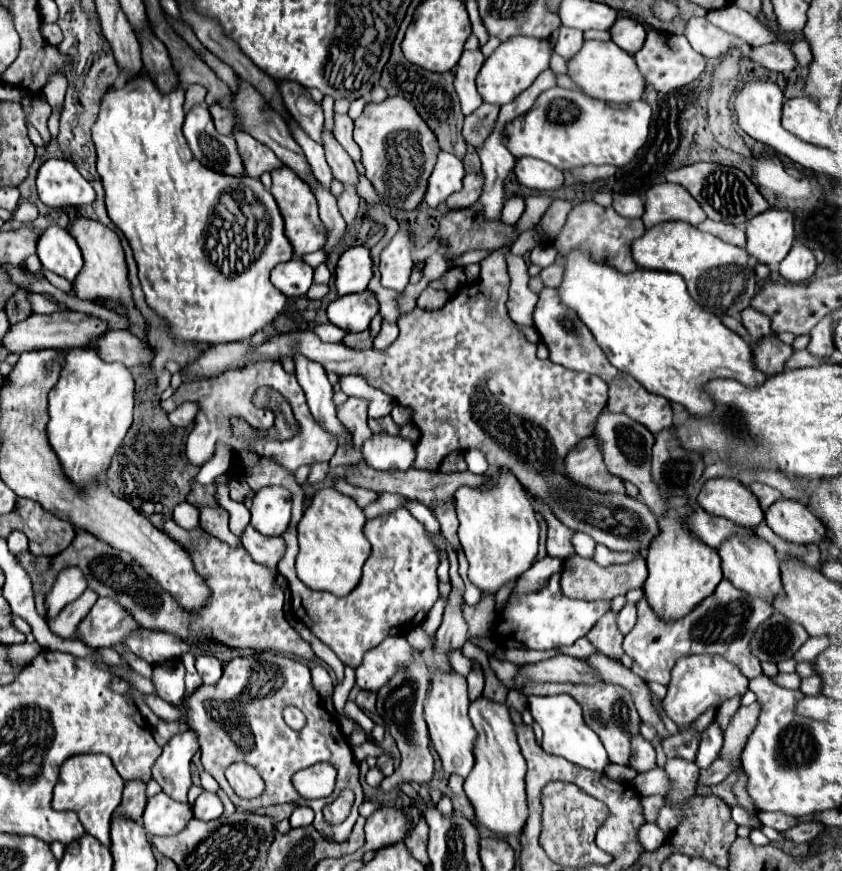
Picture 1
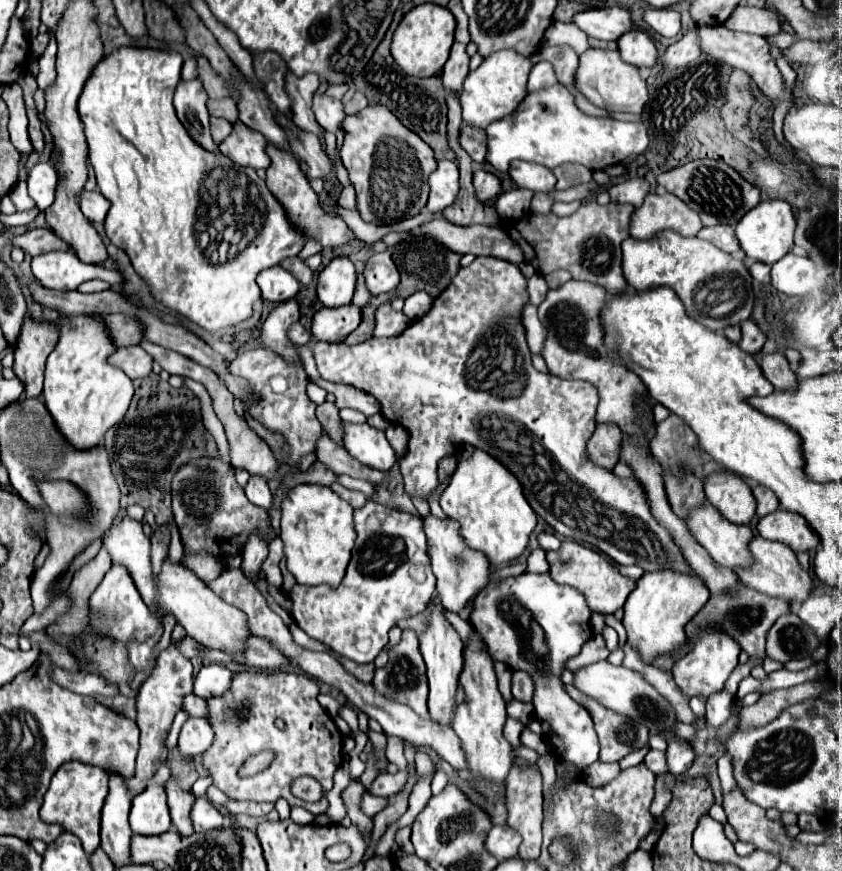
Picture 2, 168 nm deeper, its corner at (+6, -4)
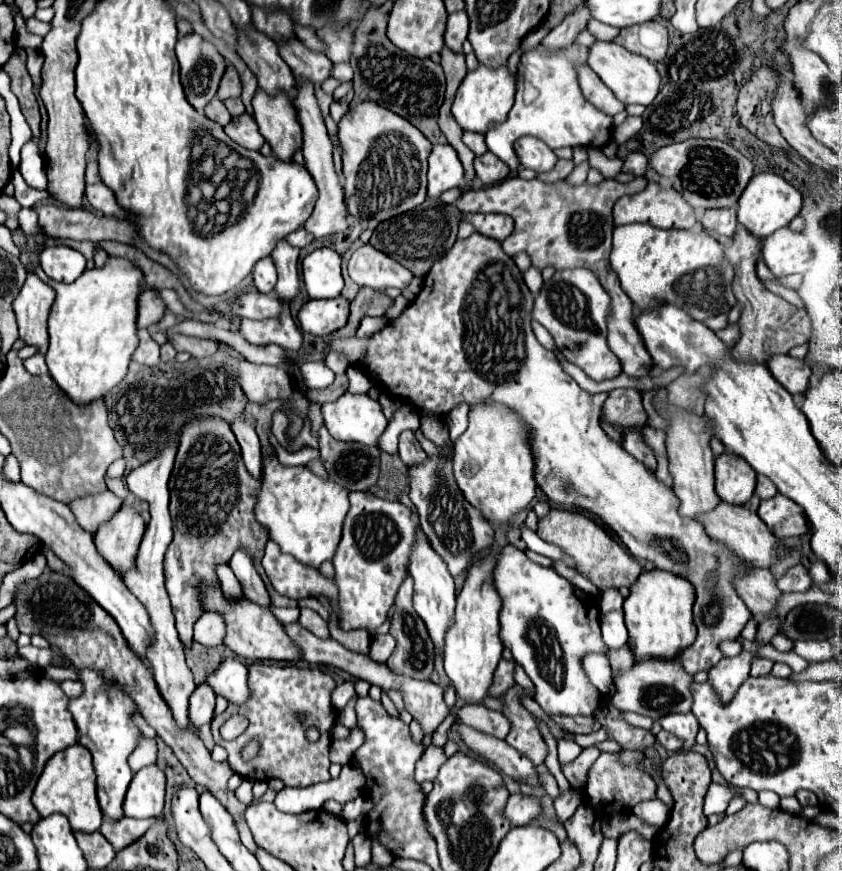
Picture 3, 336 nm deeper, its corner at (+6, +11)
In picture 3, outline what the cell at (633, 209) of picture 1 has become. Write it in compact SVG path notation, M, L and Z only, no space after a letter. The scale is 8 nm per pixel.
M632 152L632 154L626 156L624 166L622 166L622 172L634 174L634 176L644 176L646 174L646 166L648 166L646 156L640 154L640 152Z

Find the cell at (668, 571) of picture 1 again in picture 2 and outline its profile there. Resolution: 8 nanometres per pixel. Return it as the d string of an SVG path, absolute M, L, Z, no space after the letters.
M670 569L644 573L624 605L622 623L630 647L634 647L648 665L652 665L658 655L674 655L674 651L686 643L686 623L706 605L708 597L710 593L698 575L674 573Z

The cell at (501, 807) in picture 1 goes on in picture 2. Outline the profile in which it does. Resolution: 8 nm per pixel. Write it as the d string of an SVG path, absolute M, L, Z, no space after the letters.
M476 631L470 633L468 643L464 647L464 667L460 675L460 687L466 693L466 699L462 705L456 707L456 715L452 719L452 729L462 739L462 747L468 759L468 769L476 775L474 787L482 791L486 797L496 799L504 793L504 783L510 767L512 767L512 747L502 735L502 727L506 723L506 701L502 699L498 691L498 681L494 673L494 659L488 655L486 643L480 639Z

